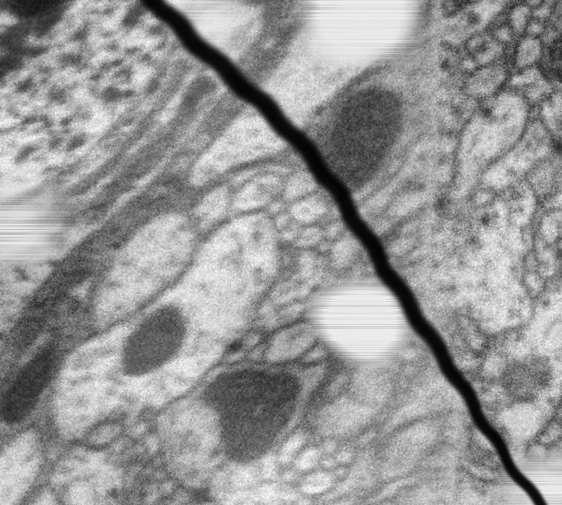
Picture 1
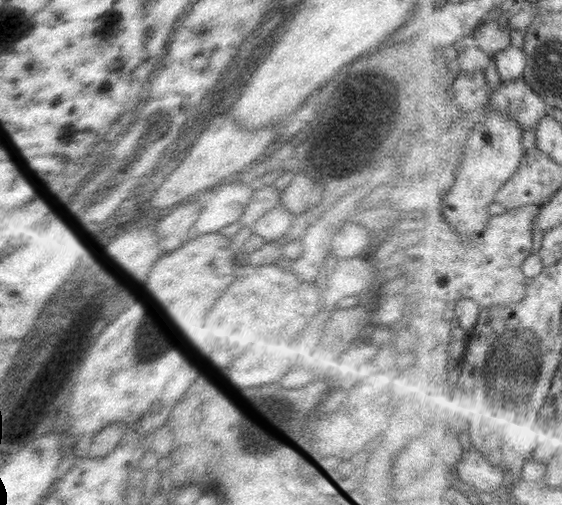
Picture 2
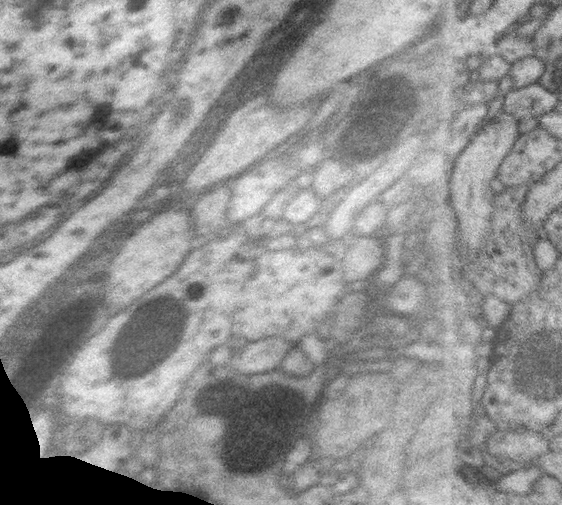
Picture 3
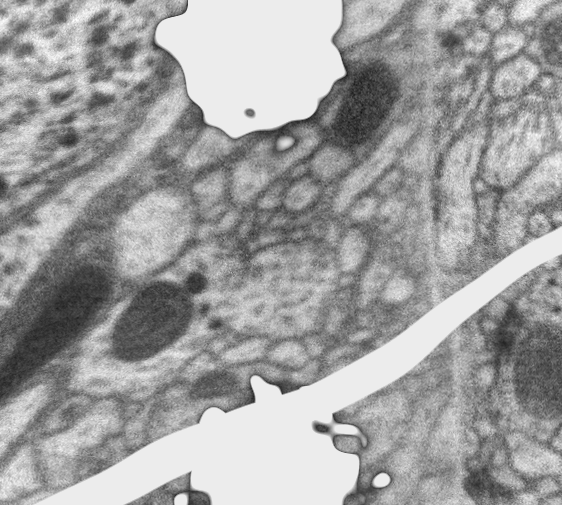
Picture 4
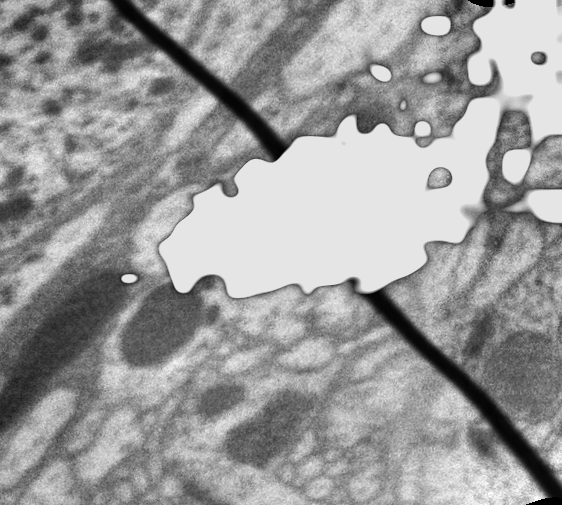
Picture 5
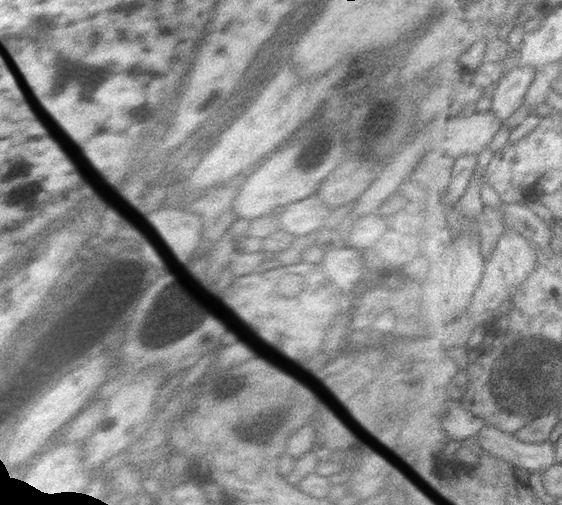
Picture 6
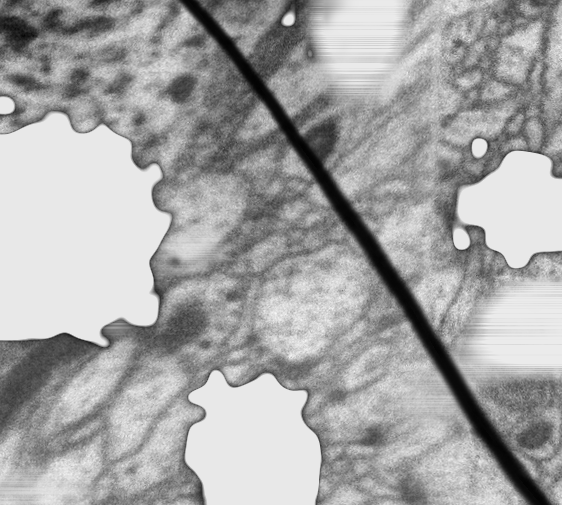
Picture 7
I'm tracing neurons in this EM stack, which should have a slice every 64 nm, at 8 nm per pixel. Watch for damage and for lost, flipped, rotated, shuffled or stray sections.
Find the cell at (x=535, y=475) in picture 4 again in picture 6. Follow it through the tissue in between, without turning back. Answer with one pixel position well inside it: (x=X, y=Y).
(x=533, y=457)

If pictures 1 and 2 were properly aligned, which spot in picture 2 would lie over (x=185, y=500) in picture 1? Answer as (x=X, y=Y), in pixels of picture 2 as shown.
(x=196, y=494)

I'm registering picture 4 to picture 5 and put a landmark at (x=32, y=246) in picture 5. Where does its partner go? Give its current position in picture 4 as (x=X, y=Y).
(x=15, y=228)

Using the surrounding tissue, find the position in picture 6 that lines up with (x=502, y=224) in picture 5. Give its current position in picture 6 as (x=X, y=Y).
(x=495, y=228)

